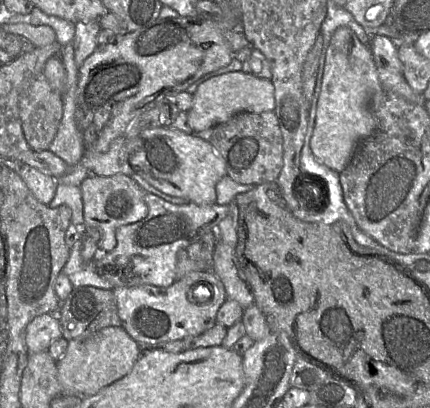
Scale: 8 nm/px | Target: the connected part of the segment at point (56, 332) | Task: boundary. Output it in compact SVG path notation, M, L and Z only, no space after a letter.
M59 311L35 317L25 330L25 341L29 354L48 351L50 344L62 337Z

